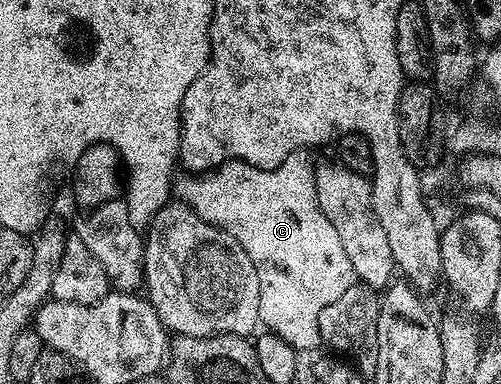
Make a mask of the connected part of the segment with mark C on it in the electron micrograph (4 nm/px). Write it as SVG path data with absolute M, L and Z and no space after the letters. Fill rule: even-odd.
M302 157L290 161L290 169L282 169L282 185L274 185L274 181L266 177L266 169L257 169L255 165L240 161L227 161L226 164L217 166L211 172L214 174L203 181L184 182L180 194L181 200L199 216L232 235L232 239L236 239L236 243L248 251L248 259L252 259L256 275L260 279L259 322L269 332L280 335L299 351L319 347L321 335L317 324L320 311L329 304L336 303L356 281L348 254L317 202L317 183L310 185L310 178L315 174L306 165L307 162Z

